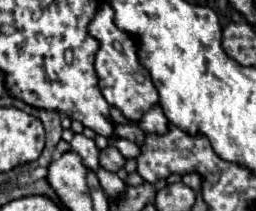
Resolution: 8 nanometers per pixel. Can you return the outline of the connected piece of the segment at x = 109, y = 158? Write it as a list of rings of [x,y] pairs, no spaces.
[[[112,144],[100,152],[100,166],[110,172],[118,172],[124,166],[124,162],[126,162],[124,156]]]

